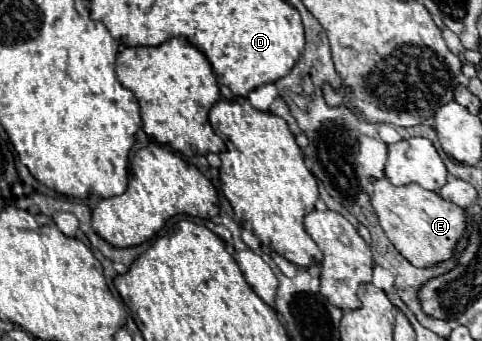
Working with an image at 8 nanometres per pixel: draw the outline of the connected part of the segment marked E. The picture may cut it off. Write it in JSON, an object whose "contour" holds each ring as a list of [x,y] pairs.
{"contour":[[[375,179],[371,205],[385,235],[409,263],[415,263],[415,267],[431,267],[449,259],[465,231],[465,211],[461,207],[415,183],[397,187],[387,179]]]}

